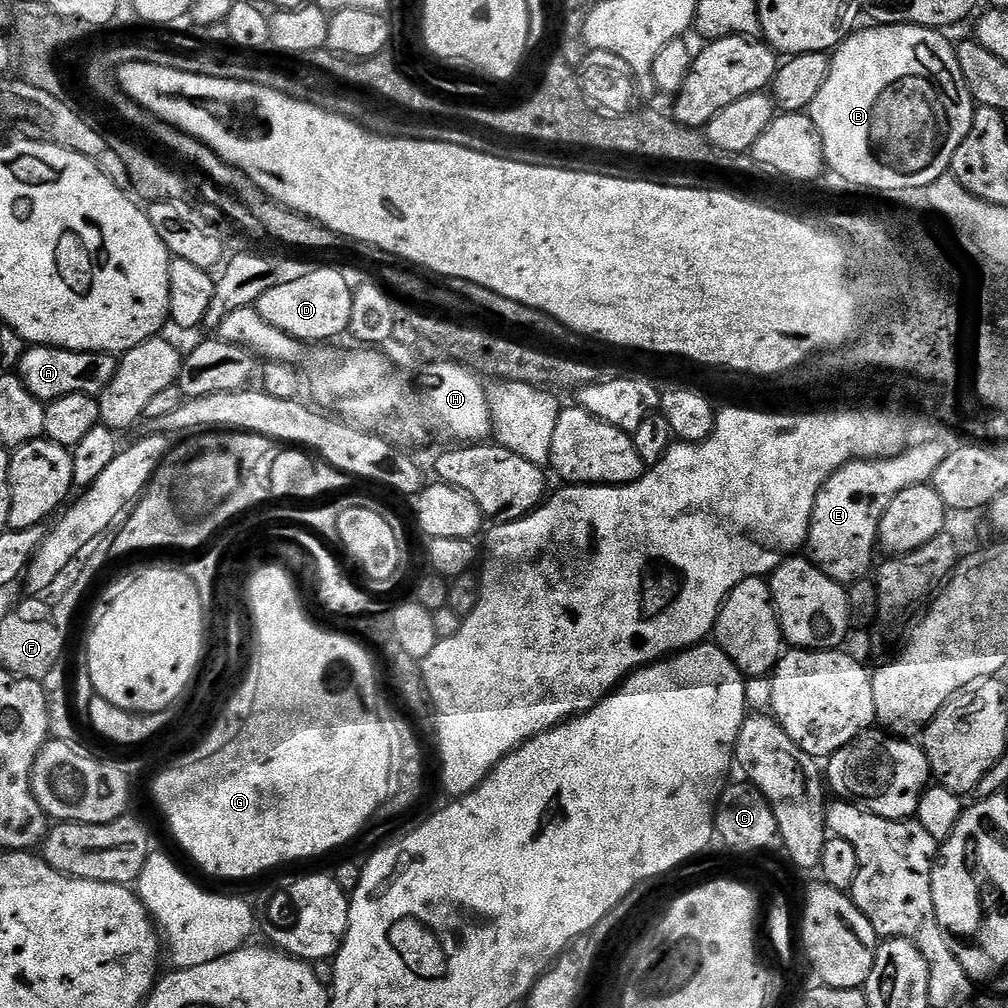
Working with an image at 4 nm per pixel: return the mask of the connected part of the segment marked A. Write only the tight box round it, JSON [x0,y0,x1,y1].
[18,344,118,402]

